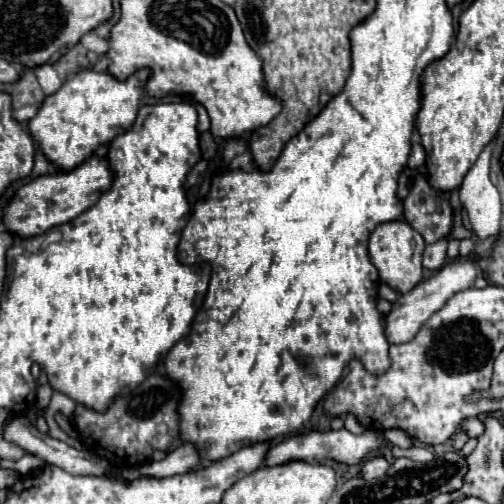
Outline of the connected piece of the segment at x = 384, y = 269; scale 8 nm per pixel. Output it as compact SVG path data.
M394 220L394 222L376 226L374 232L370 234L370 242L368 242L368 254L380 274L380 280L384 284L392 286L394 290L398 290L400 294L412 290L422 280L424 248L426 248L424 238L416 230L412 234L412 226L408 226L408 222L402 222L402 220Z

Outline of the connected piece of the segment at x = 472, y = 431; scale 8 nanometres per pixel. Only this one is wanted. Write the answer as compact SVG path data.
M468 418L464 420L462 428L466 430L466 434L472 438L472 436L480 436L484 432L484 422L480 418Z

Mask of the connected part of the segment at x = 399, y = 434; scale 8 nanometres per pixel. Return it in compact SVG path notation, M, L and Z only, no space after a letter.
M392 428L392 430L386 430L384 436L386 436L392 444L396 444L396 446L400 446L400 448L412 448L412 446L414 446L414 444L412 444L412 438L410 438L404 430Z

